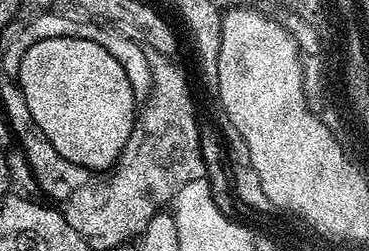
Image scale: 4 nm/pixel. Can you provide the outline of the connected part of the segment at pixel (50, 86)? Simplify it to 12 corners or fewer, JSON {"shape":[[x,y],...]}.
{"shape":[[36,41],[16,82],[60,157],[113,168],[136,100],[107,48]]}

